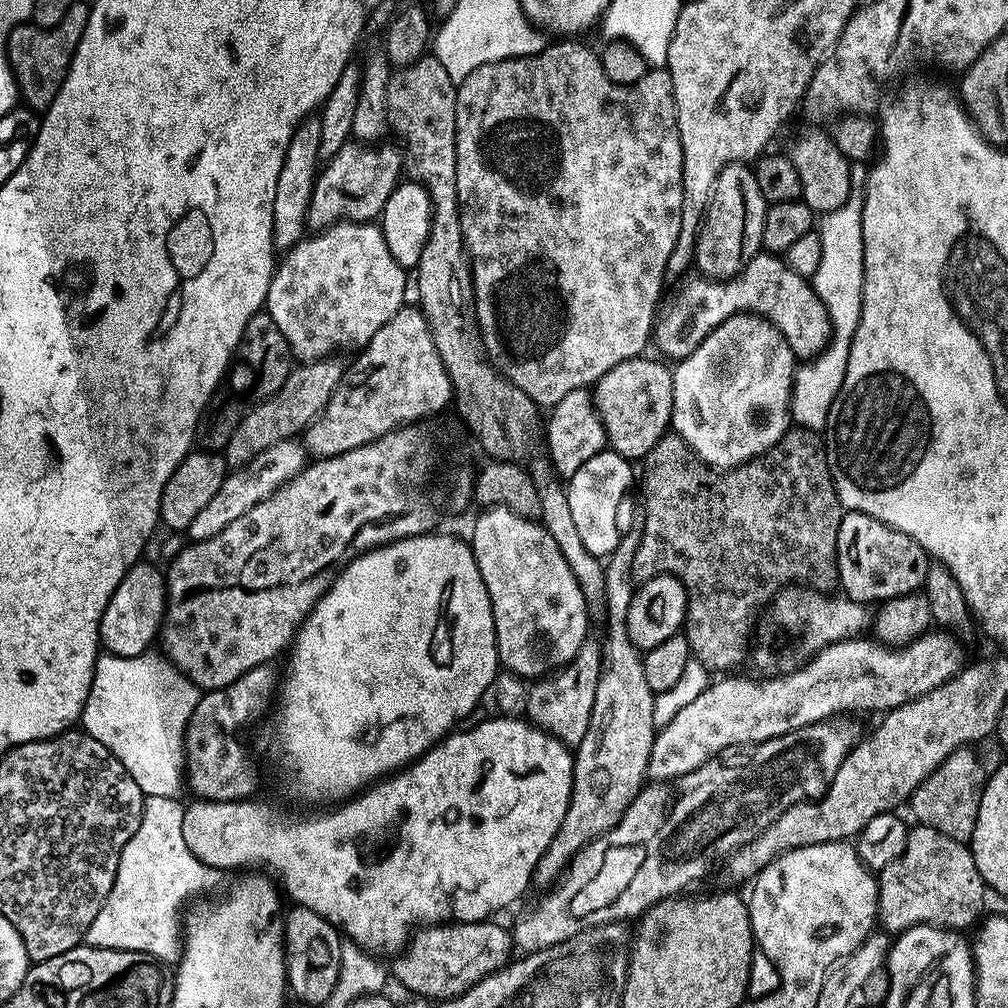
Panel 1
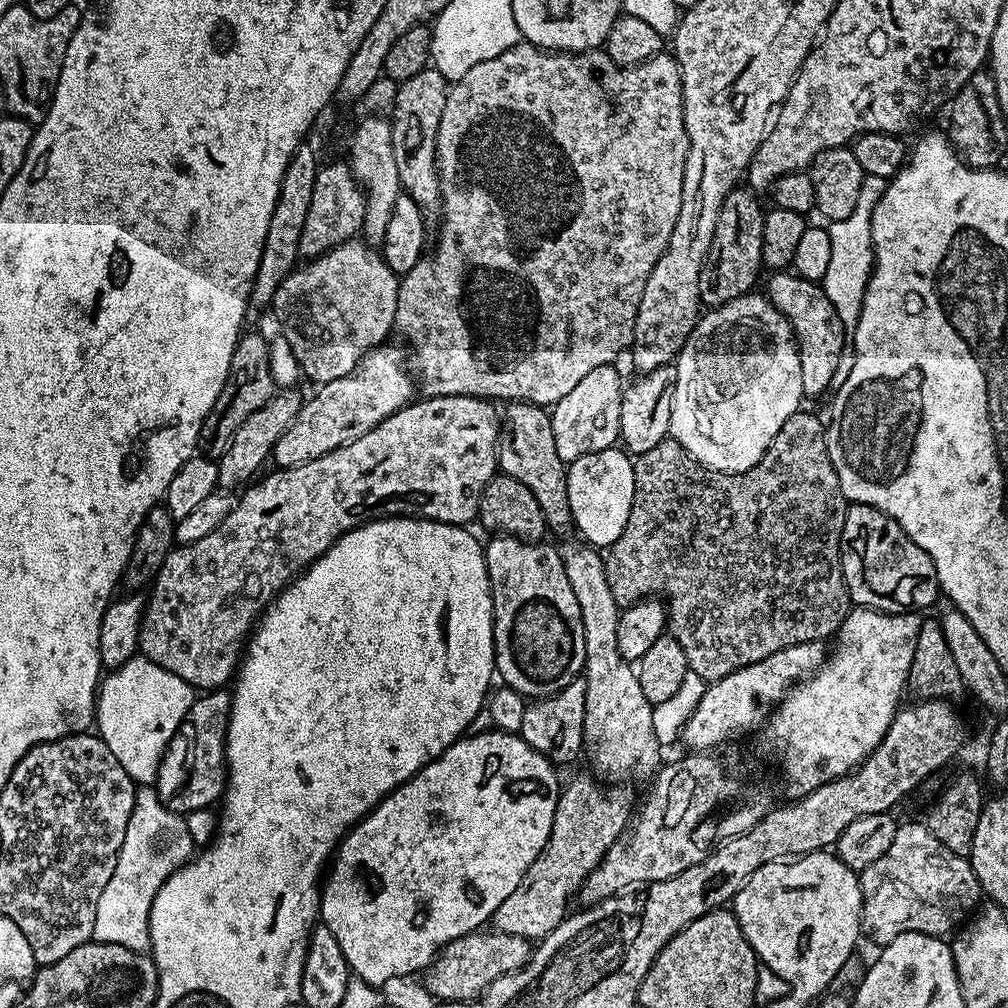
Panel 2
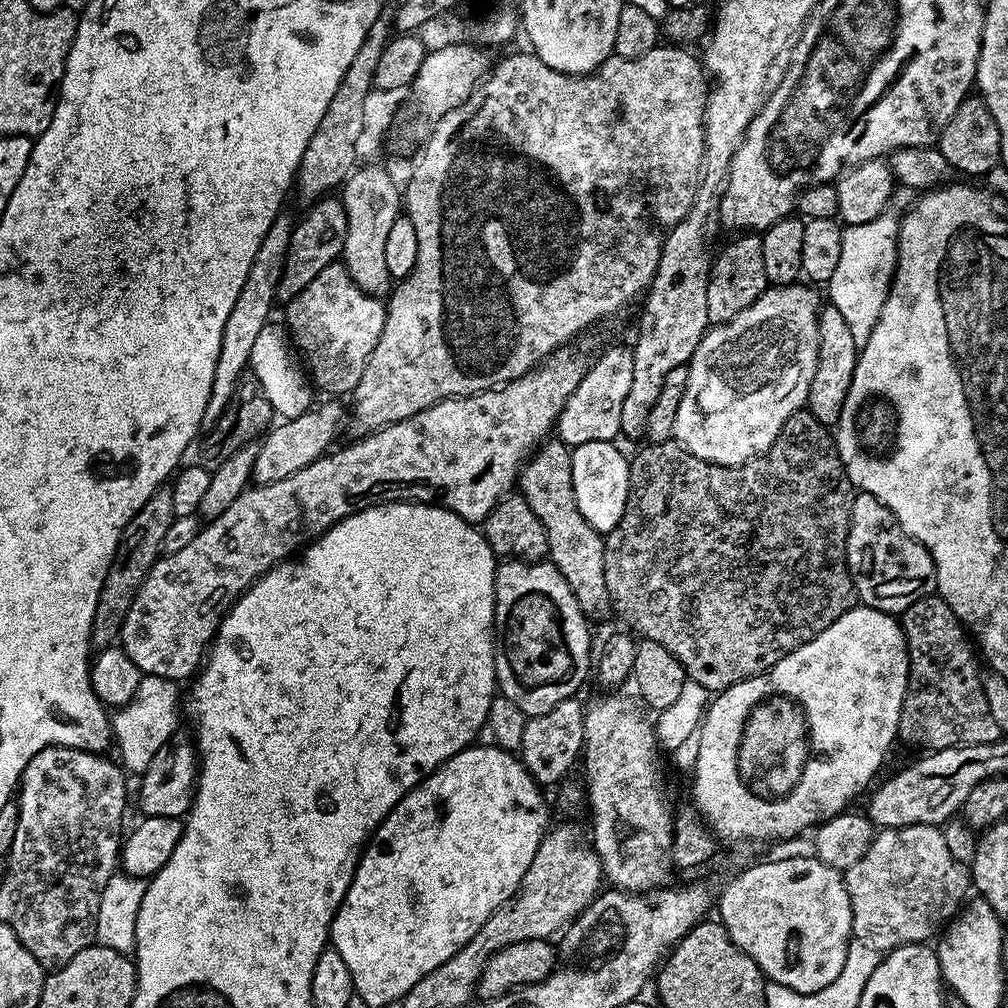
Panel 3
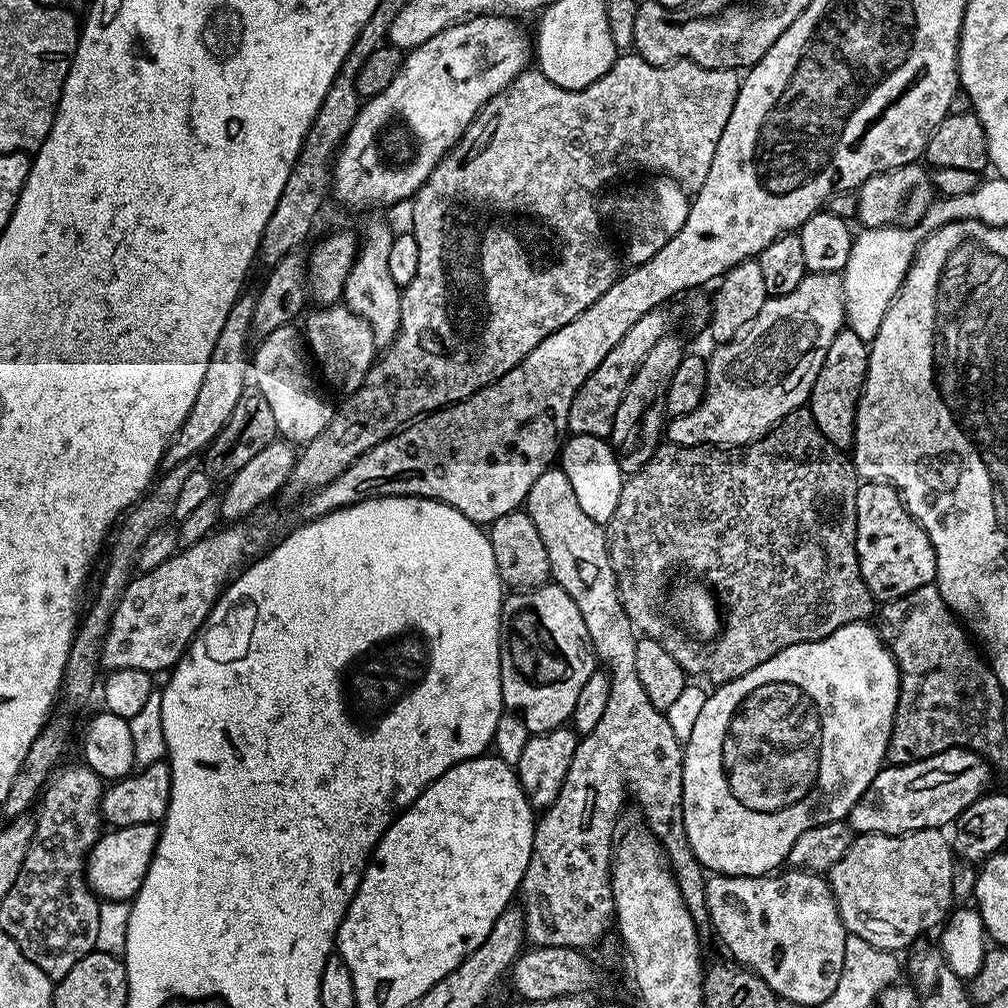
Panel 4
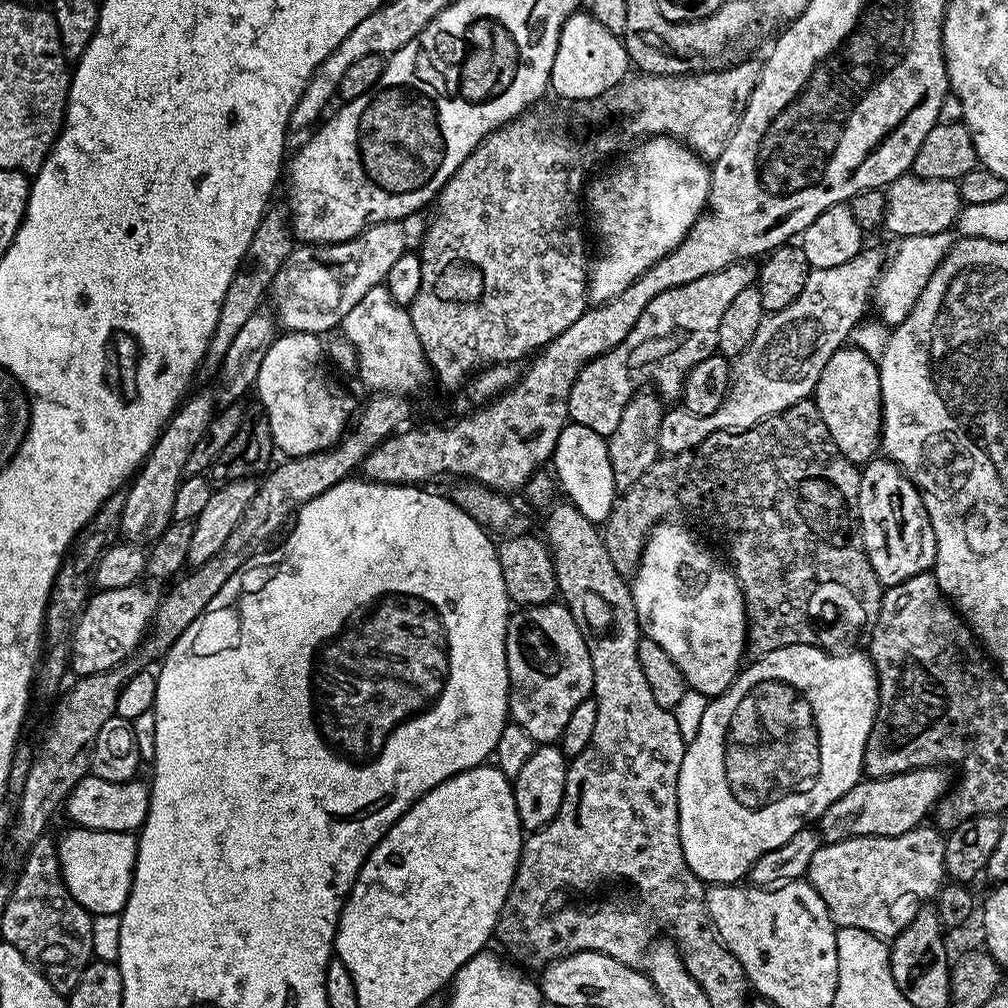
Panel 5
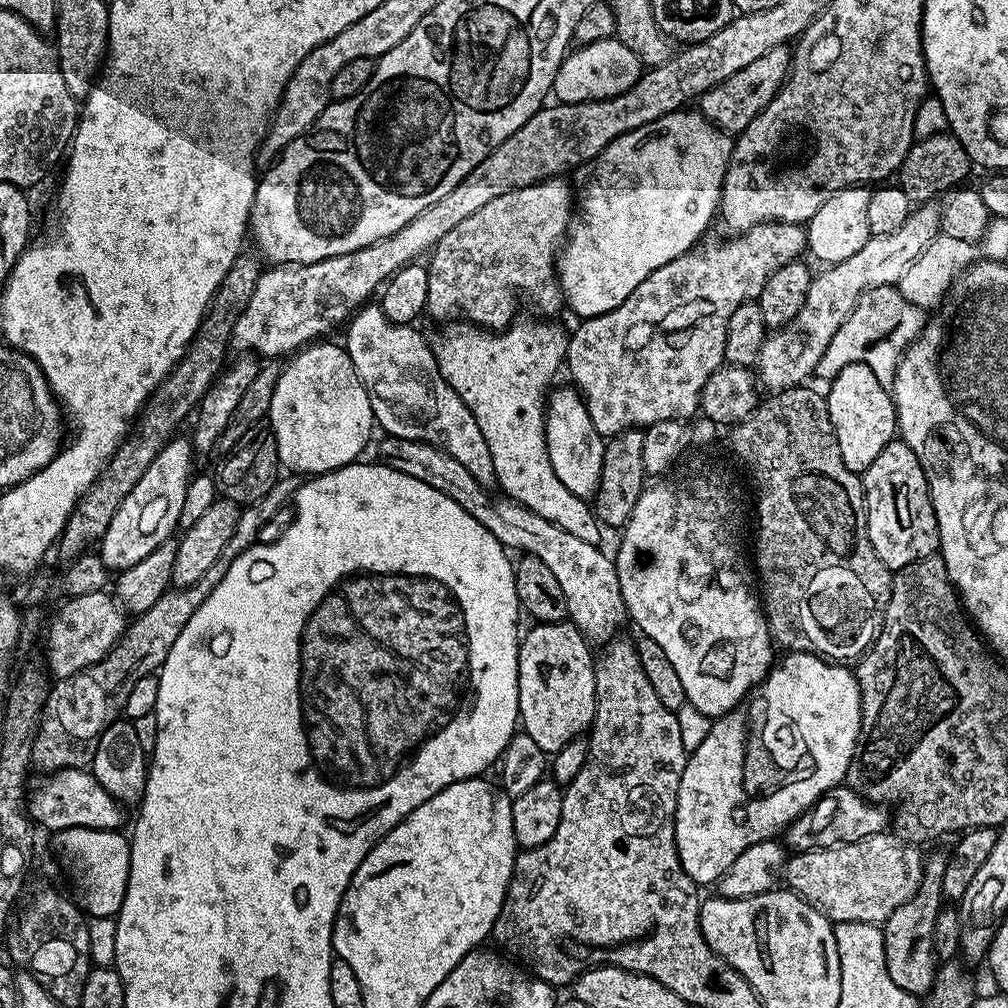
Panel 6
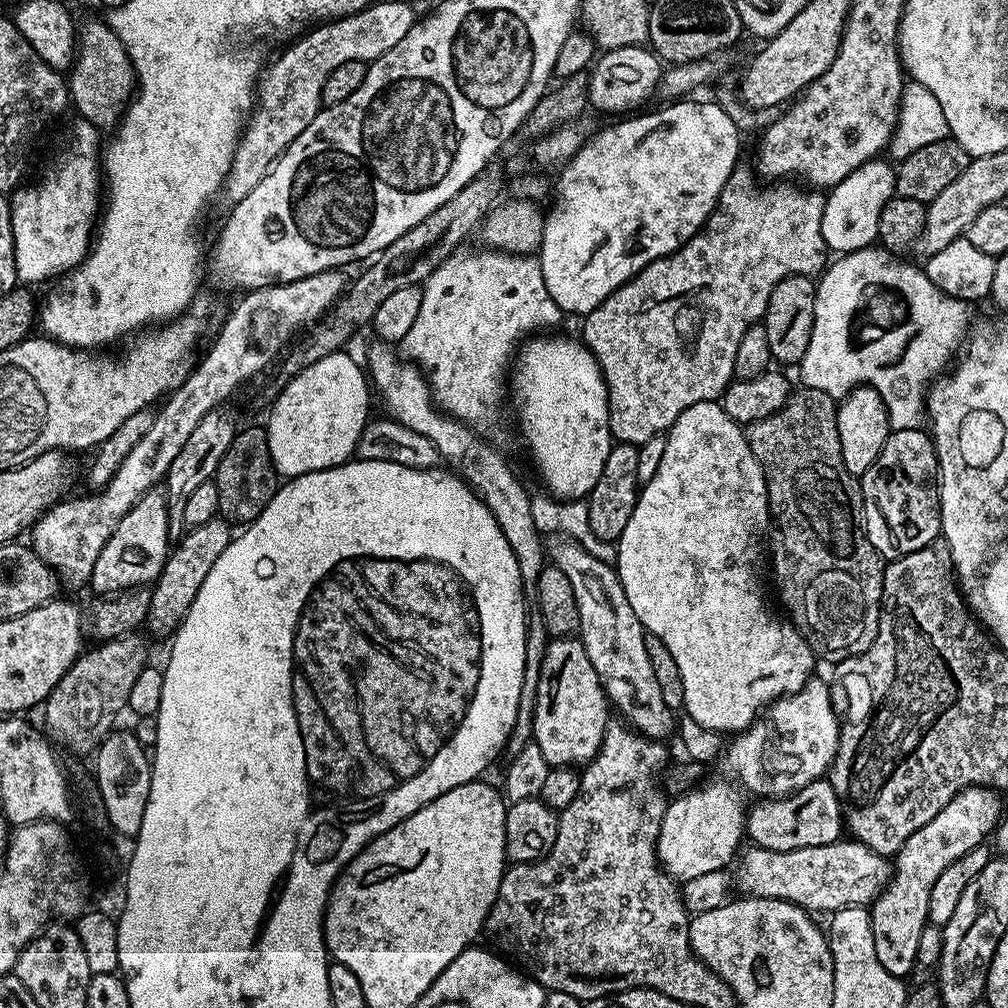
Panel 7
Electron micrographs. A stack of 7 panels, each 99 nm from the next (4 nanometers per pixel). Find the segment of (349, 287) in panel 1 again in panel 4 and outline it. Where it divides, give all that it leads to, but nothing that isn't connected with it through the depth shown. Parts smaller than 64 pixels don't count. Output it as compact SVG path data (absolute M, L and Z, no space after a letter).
M340 302L317 309L317 312L309 311L303 317L304 324L302 323L302 336L310 349L314 364L316 359L315 367L318 372L320 367L325 382L330 387L337 388L340 394L358 390L366 382L366 374L378 359L378 349L370 326L357 312L352 312Z

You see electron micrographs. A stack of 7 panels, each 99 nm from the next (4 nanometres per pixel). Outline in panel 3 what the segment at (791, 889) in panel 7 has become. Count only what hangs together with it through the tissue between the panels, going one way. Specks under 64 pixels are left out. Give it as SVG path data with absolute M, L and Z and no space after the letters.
M935 824L879 829L870 850L842 875L850 894L854 939L882 954L903 944L931 941L961 911L968 888L970 892L969 869L950 854L943 831Z

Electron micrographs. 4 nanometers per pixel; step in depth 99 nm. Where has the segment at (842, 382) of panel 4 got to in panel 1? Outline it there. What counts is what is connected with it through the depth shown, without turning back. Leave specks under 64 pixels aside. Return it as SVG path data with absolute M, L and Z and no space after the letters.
M761 250L737 276L729 280L709 280L707 276L693 275L693 280L685 279L680 289L673 296L665 295L658 308L658 315L654 325L654 348L661 352L661 357L672 362L686 359L703 342L710 333L726 318L737 316L740 312L751 312L759 316L761 320L767 320L786 338L790 350L801 361L807 362L820 355L832 338L832 323L828 317L828 311L823 302L818 298L811 283L799 272L795 272L787 262L787 259L779 255Z

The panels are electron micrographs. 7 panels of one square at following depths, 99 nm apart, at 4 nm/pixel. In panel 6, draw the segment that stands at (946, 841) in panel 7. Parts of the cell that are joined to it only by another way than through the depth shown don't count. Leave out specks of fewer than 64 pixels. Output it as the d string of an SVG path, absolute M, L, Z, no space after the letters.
M936 852L924 862L924 873L918 890L882 926L884 934L884 953L886 954L886 970L890 970L890 978L894 986L906 990L914 997L923 997L934 982L934 974L938 967L938 957L934 950L934 918L938 918L942 907L942 874L946 870L948 856Z

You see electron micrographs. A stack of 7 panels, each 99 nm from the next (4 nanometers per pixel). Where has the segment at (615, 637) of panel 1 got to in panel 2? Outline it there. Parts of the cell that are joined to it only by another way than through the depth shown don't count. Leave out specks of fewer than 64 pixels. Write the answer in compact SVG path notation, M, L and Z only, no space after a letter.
M595 775L576 776L572 781L563 785L562 791L556 798L554 822L548 830L546 846L540 848L540 853L532 857L530 870L524 872L522 882L518 882L518 890L498 906L492 916L491 923L495 931L525 936L529 942L539 942L555 930L564 917L569 915L568 899L575 897L583 886L584 881L602 862L608 853L608 847L623 836L633 815L632 792L628 786L605 786Z

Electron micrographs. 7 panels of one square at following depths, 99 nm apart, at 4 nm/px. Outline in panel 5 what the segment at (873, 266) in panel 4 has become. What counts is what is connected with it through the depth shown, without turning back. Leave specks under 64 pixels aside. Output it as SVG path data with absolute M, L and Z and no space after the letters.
M946 231L930 234L929 236L906 236L897 243L900 245L897 246L896 253L893 256L889 255L887 257L874 289L874 312L876 308L877 314L888 325L879 324L878 321L871 320L871 318L865 319L857 324L855 330L852 331L850 337L851 347L861 348L866 355L873 358L878 358L883 354L884 348L888 345L889 326L901 324L910 314L910 310L918 302L922 290L926 290L934 270L944 261L944 255L952 247L954 243L954 236L952 235L951 231Z

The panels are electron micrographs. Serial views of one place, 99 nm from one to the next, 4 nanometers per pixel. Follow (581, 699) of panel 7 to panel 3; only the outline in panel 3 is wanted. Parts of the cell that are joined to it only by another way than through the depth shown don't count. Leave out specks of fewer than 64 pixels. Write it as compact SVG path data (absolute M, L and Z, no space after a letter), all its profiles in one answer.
M509 560L497 563L494 578L496 619L494 621L494 651L496 653L496 682L499 695L510 698L518 710L531 718L554 710L558 702L571 700L584 684L594 664L594 644L588 633L589 617L578 606L574 590L562 578L551 562Z

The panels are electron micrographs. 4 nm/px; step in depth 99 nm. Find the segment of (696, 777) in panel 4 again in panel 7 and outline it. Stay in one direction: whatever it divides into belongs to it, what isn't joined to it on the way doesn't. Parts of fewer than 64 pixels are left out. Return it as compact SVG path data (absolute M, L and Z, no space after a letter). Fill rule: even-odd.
M813 678L793 696L782 696L768 705L762 715L749 728L731 737L732 745L727 745L722 765L728 772L737 772L740 780L748 784L748 788L756 798L775 798L791 796L802 790L810 782L821 779L831 769L832 760L838 750L840 741L840 717L836 707L832 705L832 694L827 683ZM712 780L669 803L658 834L656 857L660 860L660 867L673 880L683 882L698 878L698 874L710 874L710 870L727 869L737 855L740 839L743 841L745 836L746 803L740 797L739 786L728 780Z

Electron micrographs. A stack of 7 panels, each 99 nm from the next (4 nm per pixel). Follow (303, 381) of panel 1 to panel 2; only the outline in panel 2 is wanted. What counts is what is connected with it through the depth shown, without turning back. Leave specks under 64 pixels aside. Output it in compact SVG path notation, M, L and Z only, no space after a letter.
M295 387L277 391L272 400L266 402L266 406L262 406L262 410L254 410L254 414L250 414L250 418L246 418L246 422L242 422L242 426L238 426L230 446L216 460L218 485L221 489L243 489L251 481L248 479L263 466L264 460L266 464L278 438L282 438L282 434L288 429L290 422L294 422L298 410L304 405L305 397L299 396L296 391Z

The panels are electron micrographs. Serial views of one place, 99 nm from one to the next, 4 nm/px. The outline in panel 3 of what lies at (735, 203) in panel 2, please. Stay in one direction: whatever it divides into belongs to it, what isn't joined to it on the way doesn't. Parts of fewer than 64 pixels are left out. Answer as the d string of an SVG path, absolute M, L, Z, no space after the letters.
M759 235L740 236L732 240L720 253L715 253L708 270L706 286L706 314L709 325L725 324L733 320L746 306L750 306L769 287L766 265L762 263L762 239Z

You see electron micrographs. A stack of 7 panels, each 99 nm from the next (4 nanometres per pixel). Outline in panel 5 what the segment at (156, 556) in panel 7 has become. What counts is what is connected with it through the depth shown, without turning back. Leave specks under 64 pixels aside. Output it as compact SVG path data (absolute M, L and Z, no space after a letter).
M211 391L194 392L181 403L172 419L164 425L155 446L140 465L140 471L136 473L127 489L124 509L120 515L120 530L125 541L141 546L151 545L173 521L174 498L178 494L181 480L185 477L186 458L190 458L190 450L198 446L198 438L206 434L206 426L210 426L218 408Z

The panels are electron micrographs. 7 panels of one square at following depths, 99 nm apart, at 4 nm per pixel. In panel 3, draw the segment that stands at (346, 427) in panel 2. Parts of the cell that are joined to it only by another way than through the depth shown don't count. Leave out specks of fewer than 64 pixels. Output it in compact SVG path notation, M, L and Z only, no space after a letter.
M340 402L332 403L336 404L317 403L306 414L289 420L281 419L268 429L258 447L258 458L254 458L252 480L257 485L273 484L282 478L290 478L290 474L316 463L320 456L325 455L337 443L336 435L340 431L343 433L346 428L346 408Z

